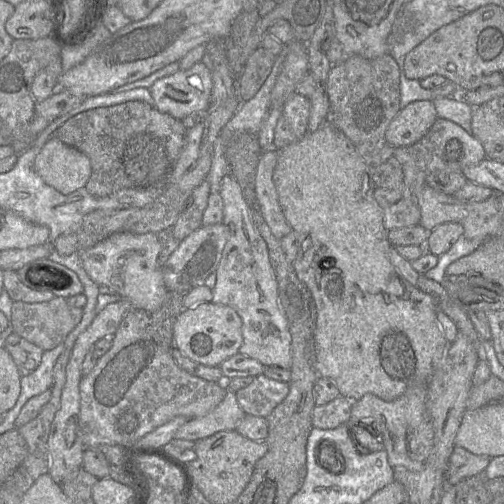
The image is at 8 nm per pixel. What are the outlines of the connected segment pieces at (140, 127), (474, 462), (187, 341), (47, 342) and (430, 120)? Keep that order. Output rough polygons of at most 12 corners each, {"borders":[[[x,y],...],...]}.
{"borders":[[[135,100],[54,137],[88,157],[94,197],[168,186],[186,133]],[[456,445],[446,483],[483,474],[491,458]],[[203,302],[175,318],[173,347],[219,366],[238,353],[242,319]],[[64,297],[14,301],[11,325],[46,351],[64,343],[83,308]],[[433,101],[401,109],[385,132],[393,147],[421,140],[438,118]]]}

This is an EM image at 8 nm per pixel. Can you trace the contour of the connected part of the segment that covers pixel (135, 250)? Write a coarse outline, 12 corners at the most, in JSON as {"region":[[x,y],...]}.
{"region":[[114,233],[83,268],[148,312],[165,302],[154,233]]}

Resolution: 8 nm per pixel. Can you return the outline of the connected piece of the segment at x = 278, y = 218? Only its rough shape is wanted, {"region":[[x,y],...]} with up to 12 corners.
{"region":[[277,150],[261,155],[255,176],[259,210],[273,235],[291,232],[273,182]]}

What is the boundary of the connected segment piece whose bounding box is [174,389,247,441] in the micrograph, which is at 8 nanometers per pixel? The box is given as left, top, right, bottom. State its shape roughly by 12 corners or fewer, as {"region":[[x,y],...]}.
{"region":[[235,392],[189,419],[174,438],[197,441],[235,430],[245,415]]}

